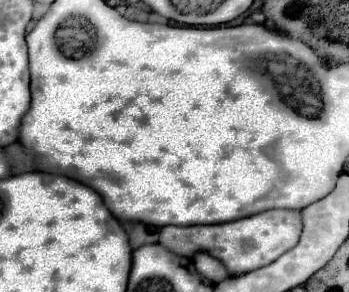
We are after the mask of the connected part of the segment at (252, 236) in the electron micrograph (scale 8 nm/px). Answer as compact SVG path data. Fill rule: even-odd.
M270 209L252 217L244 217L220 225L168 225L160 231L160 245L182 257L192 257L196 251L206 251L224 263L230 275L242 275L276 261L284 251L290 251L302 233L302 213L298 209Z

